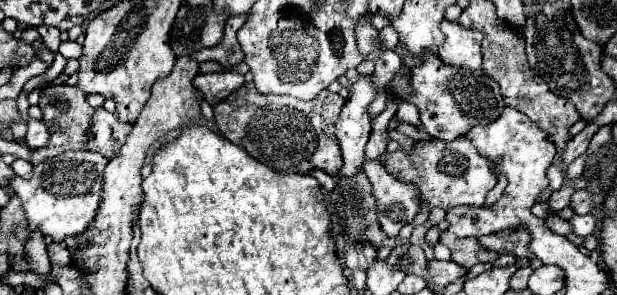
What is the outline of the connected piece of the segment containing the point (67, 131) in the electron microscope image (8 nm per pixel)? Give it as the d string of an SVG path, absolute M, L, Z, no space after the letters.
M52 84L40 92L38 106L44 114L44 124L50 132L50 144L40 150L38 148L32 150L32 162L30 162L32 166L36 166L38 162L44 162L46 158L54 158L64 150L82 150L86 146L86 130L90 128L90 118L94 108L86 102L86 94L80 92L80 88L68 86L68 84Z

